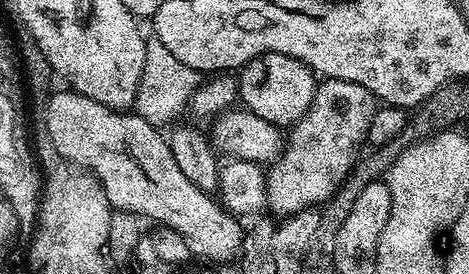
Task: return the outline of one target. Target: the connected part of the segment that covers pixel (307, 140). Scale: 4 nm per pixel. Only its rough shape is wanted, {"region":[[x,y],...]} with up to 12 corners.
{"region":[[321,79],[267,169],[267,211],[327,204],[378,101]]}

